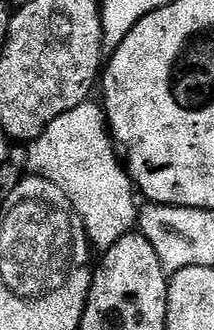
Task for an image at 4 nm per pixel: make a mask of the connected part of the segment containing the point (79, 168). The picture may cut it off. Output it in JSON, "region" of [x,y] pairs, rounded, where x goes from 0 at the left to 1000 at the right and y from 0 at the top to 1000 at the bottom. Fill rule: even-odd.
{"region":[[[402,309],[257,358],[238,382],[131,439],[131,518],[276,564],[393,667],[421,742],[458,761],[509,755],[650,673],[650,615],[617,533],[561,479],[505,391],[477,318]]]}

